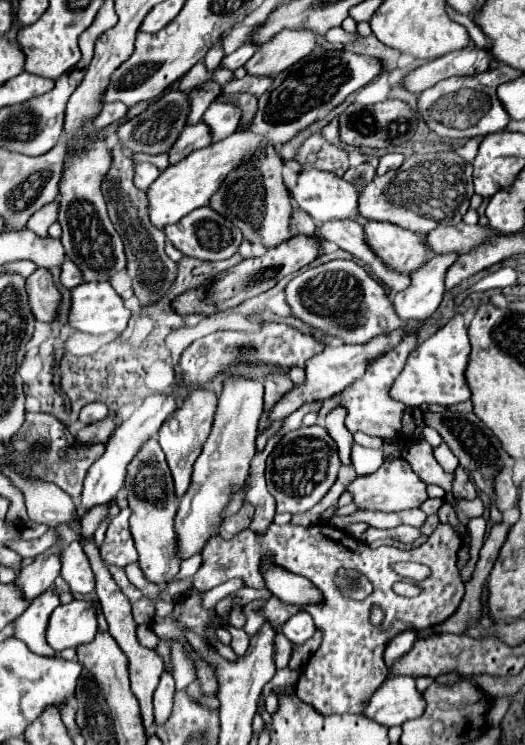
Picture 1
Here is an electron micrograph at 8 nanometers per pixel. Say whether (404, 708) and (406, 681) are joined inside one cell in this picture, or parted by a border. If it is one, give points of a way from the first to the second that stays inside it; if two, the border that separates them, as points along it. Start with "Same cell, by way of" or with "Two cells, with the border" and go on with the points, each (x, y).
Same cell, by way of (409, 704)

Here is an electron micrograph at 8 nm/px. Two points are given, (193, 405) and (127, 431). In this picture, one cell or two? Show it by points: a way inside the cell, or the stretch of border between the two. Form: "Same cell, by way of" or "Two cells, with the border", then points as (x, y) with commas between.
Two cells, with the border (157, 437), (162, 424), (177, 411), (180, 402)

